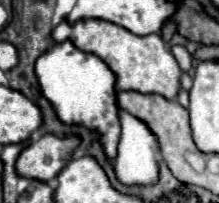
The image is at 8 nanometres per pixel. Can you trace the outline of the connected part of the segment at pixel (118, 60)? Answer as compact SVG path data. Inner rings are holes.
M86 19L86 21L78 21L74 25L68 25L66 21L62 21L54 33L52 39L54 41L64 41L64 39L72 39L72 43L88 53L98 55L116 75L116 91L138 91L138 93L158 93L166 99L176 99L178 89L180 89L180 67L174 59L174 55L170 53L170 49L166 49L164 41L160 39L158 33L152 35L134 35L128 29L114 25L114 23L106 23L100 19Z

